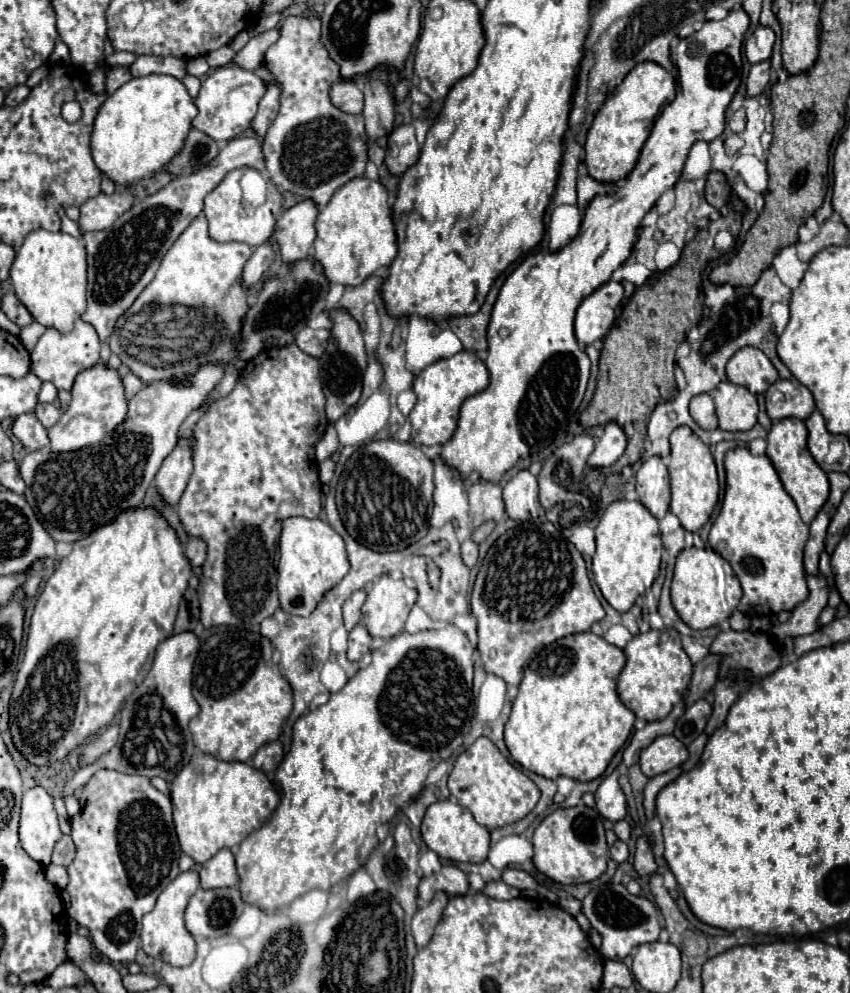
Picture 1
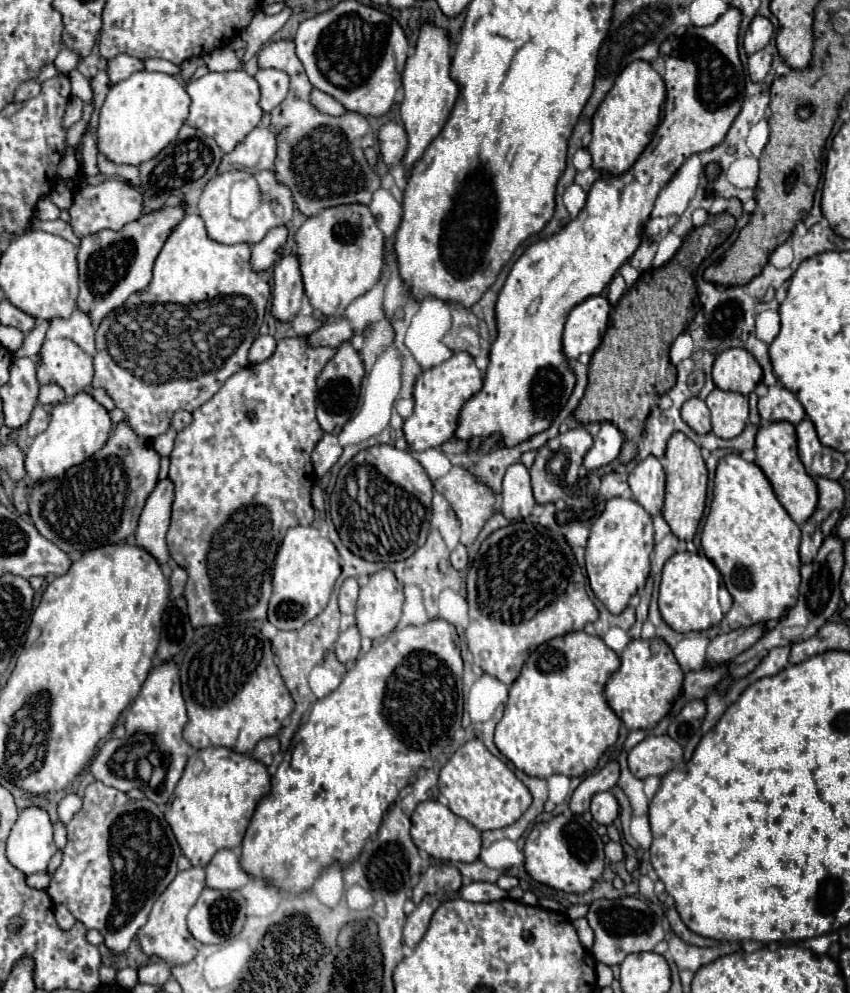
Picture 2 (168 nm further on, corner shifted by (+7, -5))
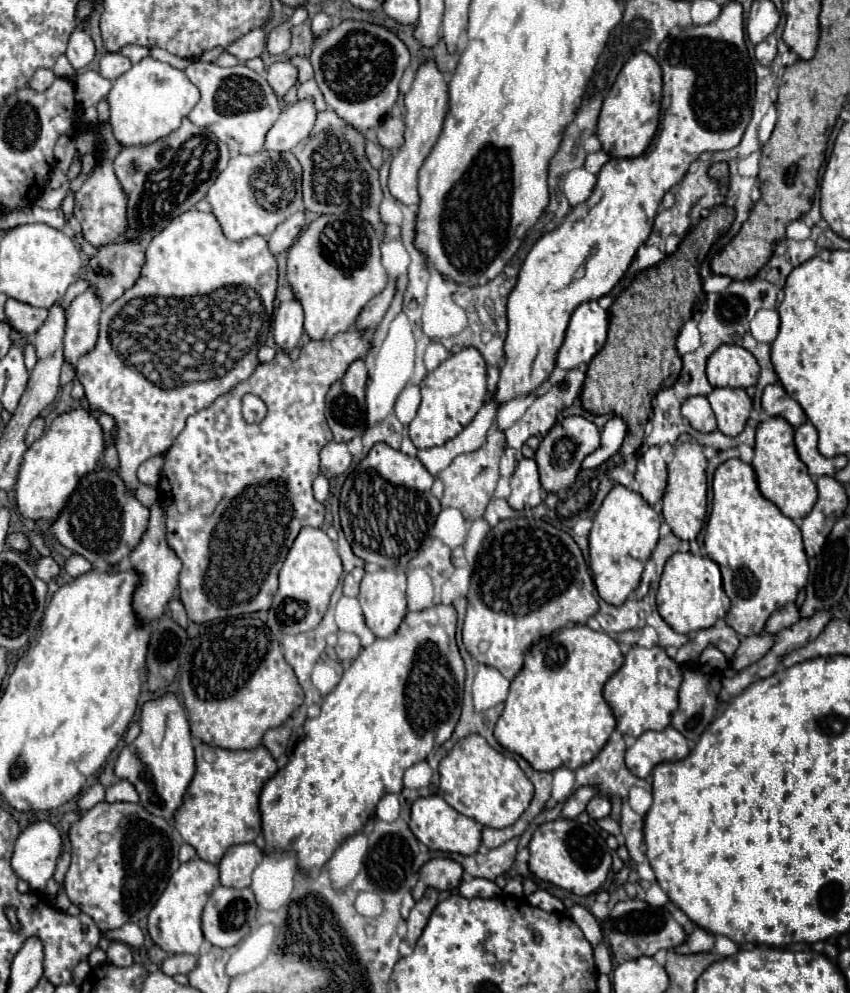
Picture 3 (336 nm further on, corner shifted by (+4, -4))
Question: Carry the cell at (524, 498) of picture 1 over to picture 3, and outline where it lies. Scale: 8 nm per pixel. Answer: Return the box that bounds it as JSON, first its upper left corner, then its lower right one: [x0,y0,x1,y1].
[507,458,541,510]

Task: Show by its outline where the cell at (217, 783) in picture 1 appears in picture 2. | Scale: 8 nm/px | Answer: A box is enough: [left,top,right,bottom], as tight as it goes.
[166,747,270,867]

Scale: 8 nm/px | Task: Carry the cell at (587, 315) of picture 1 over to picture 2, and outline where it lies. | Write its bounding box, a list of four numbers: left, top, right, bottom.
[562,295,610,359]

